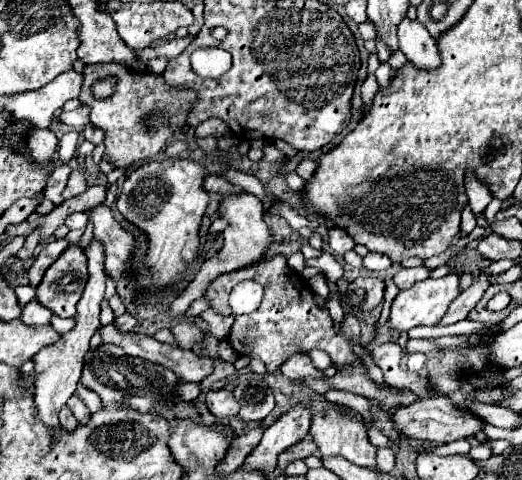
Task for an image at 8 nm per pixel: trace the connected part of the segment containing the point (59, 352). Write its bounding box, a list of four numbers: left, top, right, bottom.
[35,238,107,426]

